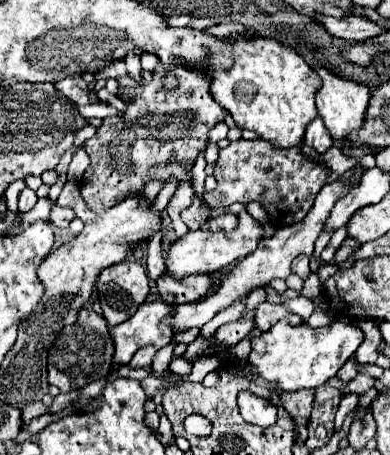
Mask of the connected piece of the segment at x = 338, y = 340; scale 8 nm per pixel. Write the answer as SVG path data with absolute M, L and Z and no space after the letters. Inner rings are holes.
M339 316L323 328L311 328L307 324L291 326L283 318L271 330L251 340L249 362L255 364L261 378L267 382L277 382L283 390L317 388L337 374L337 370L355 354L363 338L363 330L347 316Z

